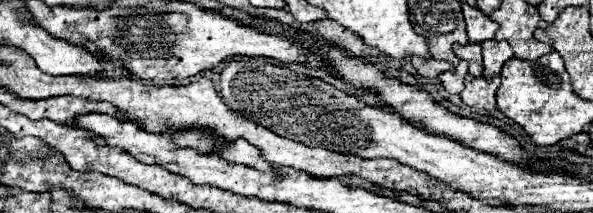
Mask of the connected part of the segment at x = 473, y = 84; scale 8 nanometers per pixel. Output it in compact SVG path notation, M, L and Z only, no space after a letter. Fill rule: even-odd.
M493 76L493 80L485 80L481 78L469 78L465 82L465 88L461 92L461 100L467 106L473 108L487 108L493 110L495 108L495 92L499 88L499 76Z

